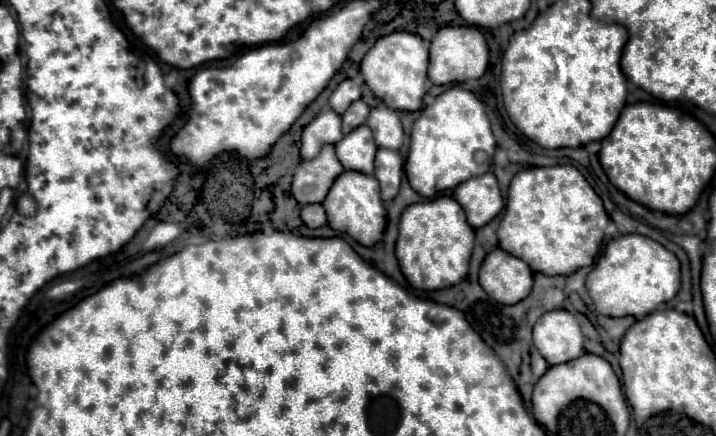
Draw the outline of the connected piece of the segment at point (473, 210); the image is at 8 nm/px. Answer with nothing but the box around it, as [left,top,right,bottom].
[453,171,503,229]

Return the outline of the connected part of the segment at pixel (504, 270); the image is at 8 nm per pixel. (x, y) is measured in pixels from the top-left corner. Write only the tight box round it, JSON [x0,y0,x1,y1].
[479,247,533,305]

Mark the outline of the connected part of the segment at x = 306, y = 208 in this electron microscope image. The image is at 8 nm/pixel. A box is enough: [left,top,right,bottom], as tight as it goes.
[301,205,327,227]

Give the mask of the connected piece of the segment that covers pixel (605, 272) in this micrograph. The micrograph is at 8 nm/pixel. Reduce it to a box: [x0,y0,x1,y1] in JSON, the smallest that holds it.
[587,235,681,317]

